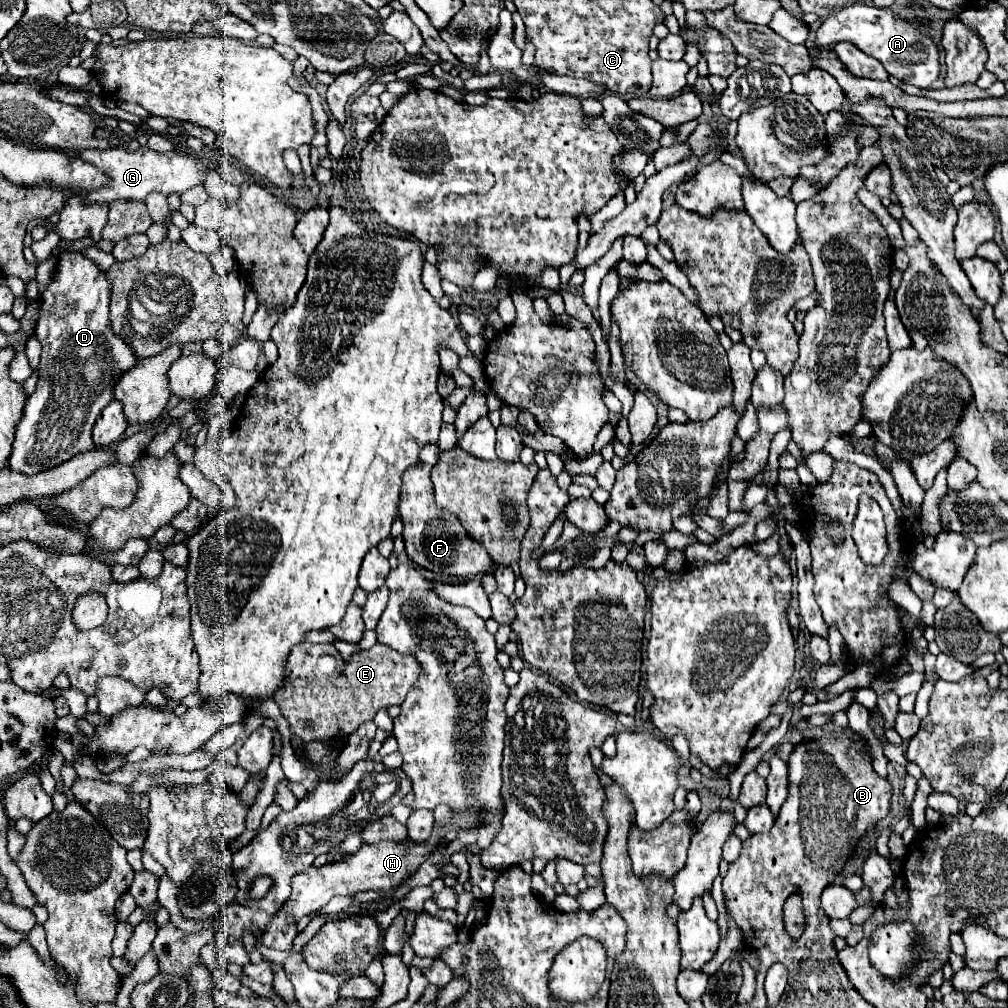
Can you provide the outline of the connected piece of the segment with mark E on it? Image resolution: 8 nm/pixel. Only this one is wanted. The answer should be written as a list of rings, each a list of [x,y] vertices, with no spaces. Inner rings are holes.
[[[302,642],[288,658],[288,680],[284,688],[276,692],[274,700],[294,734],[304,742],[328,740],[334,734],[352,734],[362,722],[372,720],[380,708],[402,704],[420,672],[422,666],[416,658],[404,656],[382,644],[374,644],[370,650],[362,650],[344,660],[330,644]],[[328,660],[332,660],[330,666],[334,670],[336,666],[340,668],[338,674],[324,672],[324,668],[328,668]]]

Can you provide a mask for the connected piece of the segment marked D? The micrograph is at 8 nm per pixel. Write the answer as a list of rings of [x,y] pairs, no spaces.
[[[62,252],[58,258],[56,274],[48,288],[40,294],[40,318],[34,328],[34,336],[42,344],[42,362],[38,374],[38,386],[34,394],[26,400],[24,414],[16,426],[16,440],[10,454],[10,468],[14,472],[32,476],[42,470],[54,468],[80,452],[92,450],[92,426],[102,412],[102,408],[112,400],[114,382],[118,382],[120,374],[136,364],[136,356],[132,348],[124,344],[110,330],[108,322],[108,304],[110,304],[110,286],[106,274],[98,270],[98,266],[82,254]]]

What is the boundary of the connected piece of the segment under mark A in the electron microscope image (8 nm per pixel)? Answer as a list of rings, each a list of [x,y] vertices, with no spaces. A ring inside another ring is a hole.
[[[850,4],[836,14],[830,14],[826,18],[826,30],[822,26],[818,28],[818,44],[820,36],[826,42],[826,46],[832,46],[840,40],[850,40],[856,46],[860,46],[862,52],[874,56],[882,62],[886,72],[890,76],[896,76],[898,80],[912,84],[916,88],[928,88],[938,76],[940,76],[940,60],[938,60],[938,46],[924,30],[914,28],[910,20],[890,12],[888,8],[876,8],[866,4]]]

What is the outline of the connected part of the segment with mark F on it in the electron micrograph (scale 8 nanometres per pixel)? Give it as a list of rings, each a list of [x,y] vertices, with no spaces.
[[[418,462],[410,466],[402,476],[402,494],[400,494],[400,516],[404,522],[404,542],[406,554],[418,566],[444,574],[444,576],[462,576],[472,578],[476,574],[492,572],[492,556],[480,546],[474,538],[468,536],[460,520],[438,508],[434,502],[434,488],[430,482],[430,470],[424,470],[424,464]]]

